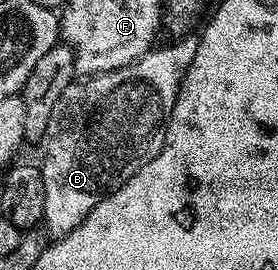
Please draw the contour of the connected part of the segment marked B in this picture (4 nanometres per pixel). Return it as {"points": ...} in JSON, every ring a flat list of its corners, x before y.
{"points":[[181,36,170,46,160,46,131,64,70,82,67,88,63,88,63,96,59,96,55,108,51,108,51,120,45,133,45,159,40,159,39,165,45,193,43,226,53,233,54,239,83,224,83,220,104,198,127,184,127,180,131,180,143,164,155,160,165,147,165,127,169,124,169,114,177,99,181,77,187,72,191,60,195,60,197,38]]}

